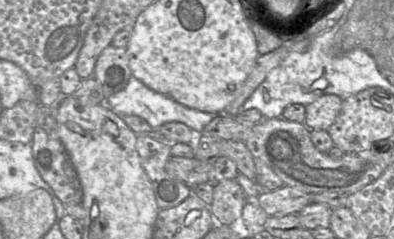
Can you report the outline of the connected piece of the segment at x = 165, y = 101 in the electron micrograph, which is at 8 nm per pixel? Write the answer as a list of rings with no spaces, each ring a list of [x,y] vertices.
[[[133,76],[130,77],[127,85],[122,90],[113,94],[106,100],[106,104],[117,114],[141,117],[152,127],[159,127],[167,122],[176,121],[184,123],[197,132],[202,132],[205,126],[213,120],[214,116],[219,115],[219,113],[211,114],[202,112],[177,103],[171,98],[148,88],[144,83]]]

